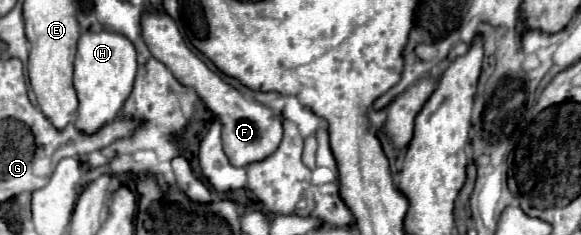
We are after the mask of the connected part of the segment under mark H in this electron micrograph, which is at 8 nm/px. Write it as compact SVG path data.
M102 28L100 32L86 30L78 40L78 52L74 60L74 88L78 94L78 118L76 126L94 134L102 124L112 122L122 108L136 76L136 50L120 32Z

